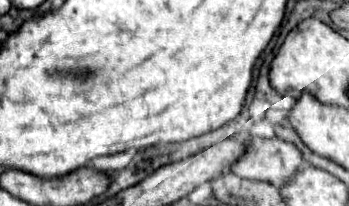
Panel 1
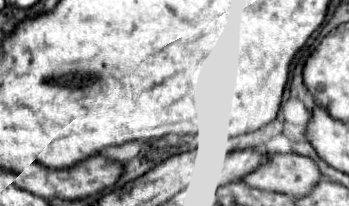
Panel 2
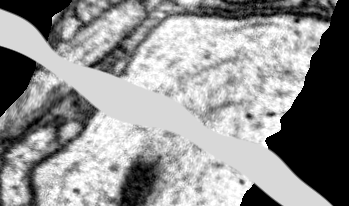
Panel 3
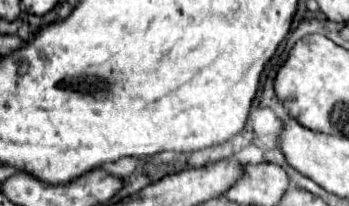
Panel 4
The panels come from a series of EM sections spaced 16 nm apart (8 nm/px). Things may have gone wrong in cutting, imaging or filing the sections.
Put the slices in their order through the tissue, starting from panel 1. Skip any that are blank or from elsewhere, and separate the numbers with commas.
1, 2, 4, 3

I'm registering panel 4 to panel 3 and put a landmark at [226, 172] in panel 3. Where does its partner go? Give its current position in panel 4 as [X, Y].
[151, 8]

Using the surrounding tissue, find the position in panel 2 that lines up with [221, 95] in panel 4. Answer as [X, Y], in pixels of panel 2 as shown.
[257, 85]

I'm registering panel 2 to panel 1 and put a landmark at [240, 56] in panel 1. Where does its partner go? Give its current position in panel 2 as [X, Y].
[276, 51]

